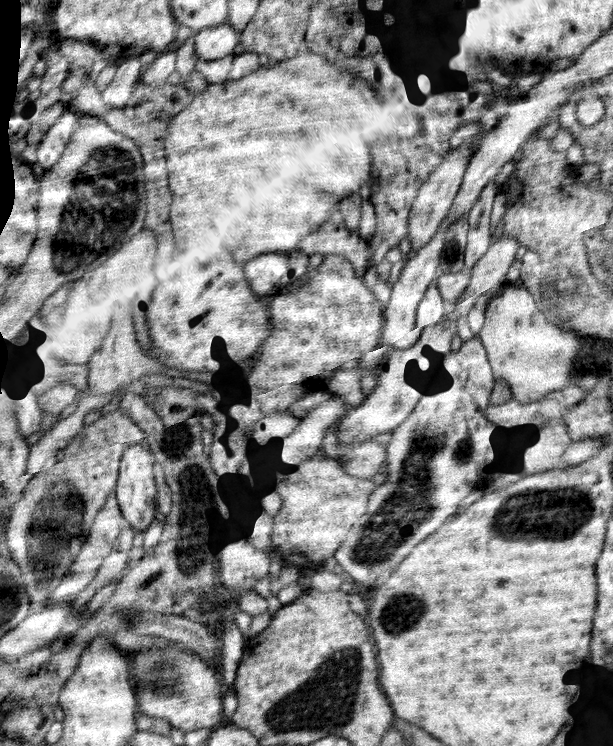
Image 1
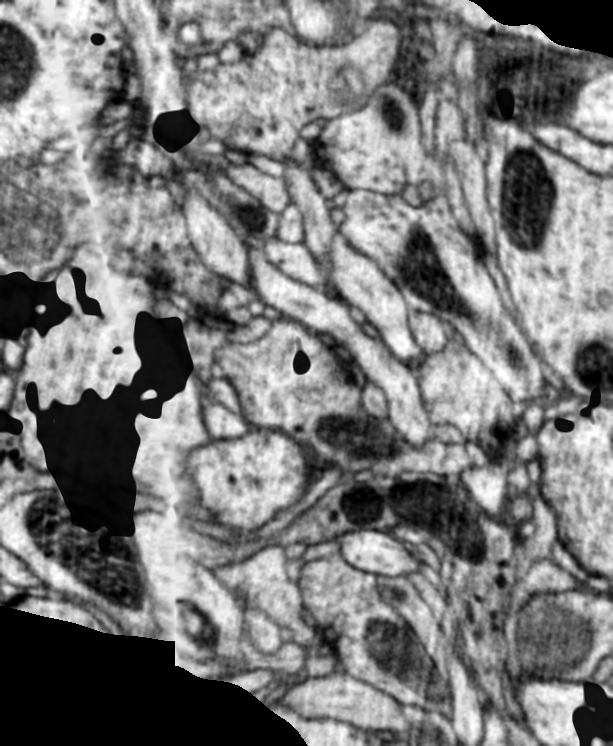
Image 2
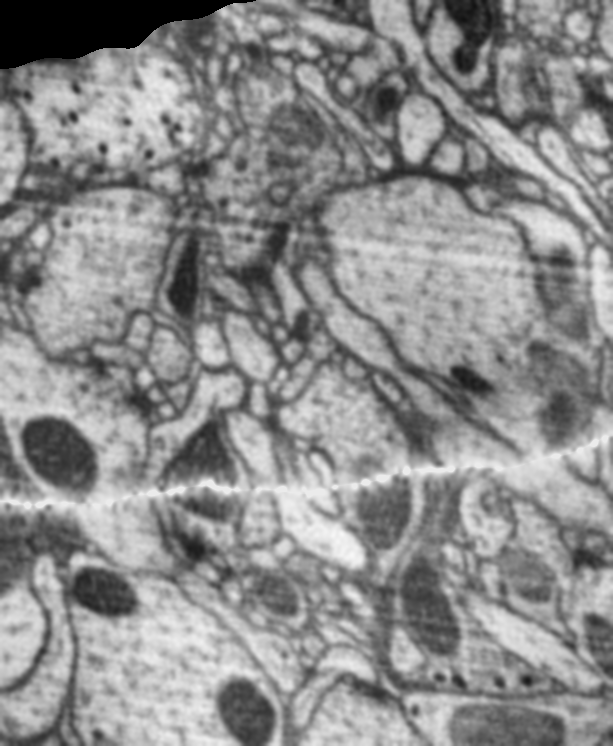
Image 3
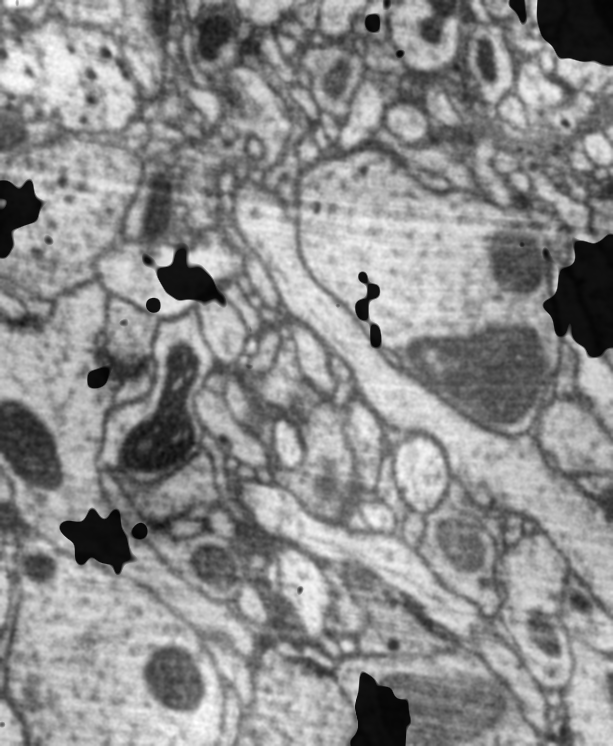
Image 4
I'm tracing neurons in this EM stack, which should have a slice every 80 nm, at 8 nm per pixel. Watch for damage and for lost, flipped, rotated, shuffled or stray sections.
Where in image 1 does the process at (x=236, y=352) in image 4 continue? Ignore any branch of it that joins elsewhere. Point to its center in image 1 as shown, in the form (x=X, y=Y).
(x=435, y=197)

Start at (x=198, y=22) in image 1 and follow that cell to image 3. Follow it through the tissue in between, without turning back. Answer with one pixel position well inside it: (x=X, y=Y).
(x=420, y=123)

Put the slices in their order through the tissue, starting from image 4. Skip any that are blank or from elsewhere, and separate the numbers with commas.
4, 3, 2, 1

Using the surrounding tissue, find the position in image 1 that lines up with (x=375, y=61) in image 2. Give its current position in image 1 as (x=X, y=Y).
(x=600, y=314)

